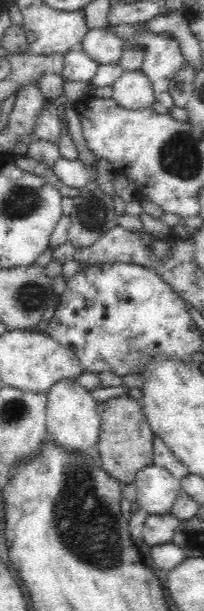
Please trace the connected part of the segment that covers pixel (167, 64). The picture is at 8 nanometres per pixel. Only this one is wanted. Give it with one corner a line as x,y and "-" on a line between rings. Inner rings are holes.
141,33
135,35
129,43
141,44
145,50
140,70
150,79
156,101
165,107
173,107
168,85
173,74
185,63
177,41
168,35

